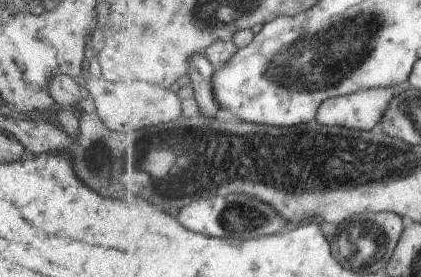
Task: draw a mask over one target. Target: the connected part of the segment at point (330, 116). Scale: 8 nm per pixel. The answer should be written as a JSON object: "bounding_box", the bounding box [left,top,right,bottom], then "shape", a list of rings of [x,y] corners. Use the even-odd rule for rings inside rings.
{"bounding_box":[317,87,396,130],"shape":[[[396,87],[374,88],[330,98],[321,105],[317,122],[323,126],[373,130],[396,93]]]}

